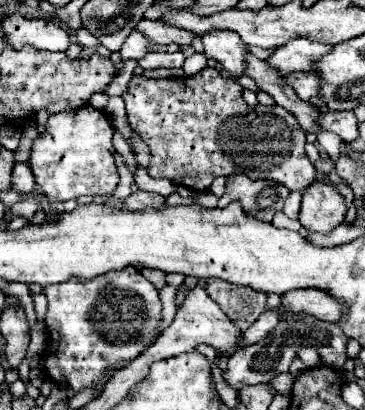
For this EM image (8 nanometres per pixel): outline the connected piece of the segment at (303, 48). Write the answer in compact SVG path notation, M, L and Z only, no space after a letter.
M306 37L292 39L288 45L274 51L274 55L268 59L268 65L278 69L282 75L288 75L292 71L310 71L324 53L330 53L332 45L308 41Z

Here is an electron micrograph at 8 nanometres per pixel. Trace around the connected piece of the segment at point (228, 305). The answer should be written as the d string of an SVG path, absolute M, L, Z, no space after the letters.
M218 279L208 281L206 293L220 305L220 309L240 331L246 331L260 317L260 313L266 311L264 293L232 285L228 281L218 281Z

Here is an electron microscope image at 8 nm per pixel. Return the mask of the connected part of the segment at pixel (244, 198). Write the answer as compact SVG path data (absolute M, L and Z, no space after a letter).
M234 173L230 177L226 177L226 191L224 195L218 199L218 207L226 207L228 203L232 201L240 201L242 203L242 209L250 215L250 217L256 217L260 221L272 221L272 217L282 211L282 205L284 205L284 199L290 195L288 187L286 185L280 185L276 181L268 181L268 179L256 179L252 181L250 177L244 177L242 173Z

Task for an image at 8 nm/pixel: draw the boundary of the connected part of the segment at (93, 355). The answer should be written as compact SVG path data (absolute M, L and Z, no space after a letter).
M134 267L112 271L94 279L72 277L70 281L44 287L44 295L48 297L48 313L44 317L48 333L44 371L54 383L62 387L68 385L76 393L80 389L102 389L112 379L116 365L130 363L140 353L150 349L158 339L158 325L162 321L162 303L158 297L158 289Z

